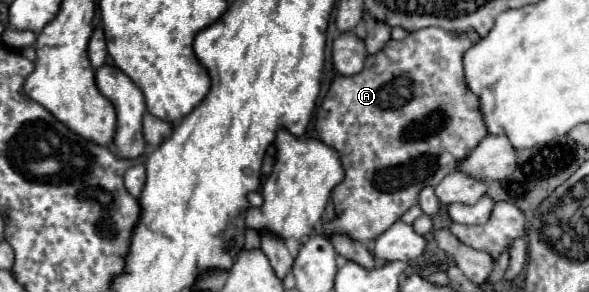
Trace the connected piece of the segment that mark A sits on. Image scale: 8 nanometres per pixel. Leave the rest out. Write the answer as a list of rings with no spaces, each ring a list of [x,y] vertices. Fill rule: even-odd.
[[[428,27],[410,33],[402,41],[390,39],[384,49],[366,57],[360,73],[350,77],[338,75],[334,79],[318,109],[316,131],[326,145],[340,153],[346,177],[332,189],[336,219],[324,223],[324,235],[344,233],[356,241],[376,239],[410,207],[418,205],[418,195],[424,187],[436,187],[448,173],[454,173],[488,135],[480,99],[468,89],[464,79],[462,57],[472,45],[466,33]]]

